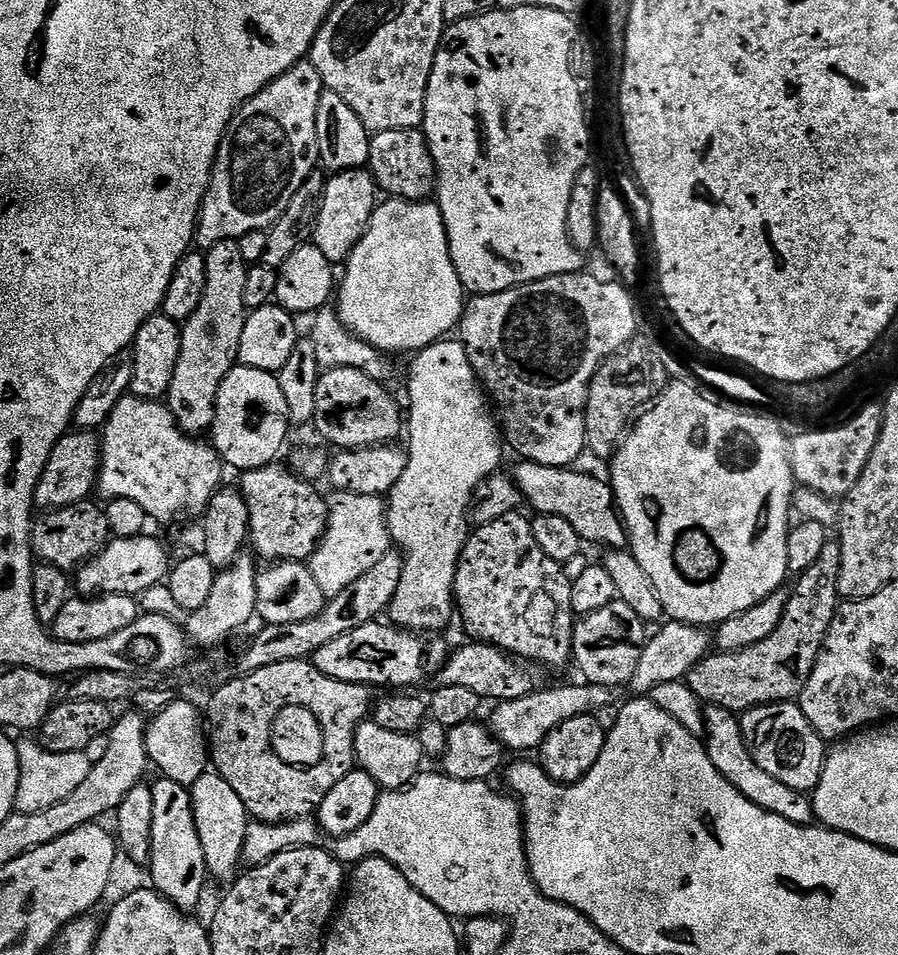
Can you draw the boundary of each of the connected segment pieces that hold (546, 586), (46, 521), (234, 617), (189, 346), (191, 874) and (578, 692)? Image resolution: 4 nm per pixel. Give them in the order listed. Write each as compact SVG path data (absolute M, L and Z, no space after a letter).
M523 511L502 514L502 518L479 525L469 535L452 587L454 608L473 641L493 644L503 652L521 660L531 660L545 669L564 668L572 660L572 639L577 621L572 610L572 581L566 578L563 564L554 562L554 558L546 558L542 546L534 539L531 519L524 515Z
M89 498L65 508L41 511L32 521L32 554L37 561L65 570L76 570L97 556L113 539L103 507Z
M242 554L228 568L219 569L205 604L198 606L198 610L187 613L186 631L189 641L193 645L205 644L206 647L210 648L214 644L220 644L227 636L234 635L239 628L246 627L251 620L254 620L256 599L258 598L258 590L256 589L258 564L251 555L249 556Z
M223 240L213 248L207 249L206 291L202 294L202 306L198 306L198 310L194 310L194 314L190 314L190 318L183 321L180 330L182 350L178 352L178 366L174 366L174 382L170 382L170 390L166 397L168 409L174 414L183 432L204 434L211 429L220 383L226 378L226 374L230 374L232 368L237 367L244 321L248 319L250 311L242 299L246 294L246 274L249 267L246 258L242 258L242 250L237 241Z
M165 778L158 779L157 784L151 785L154 794L154 830L152 831L152 868L151 887L160 892L170 903L175 904L181 910L192 910L196 903L204 896L204 887L210 883L206 854L202 854L202 838L198 838L198 826L194 822L194 810L192 809L192 794L187 787L178 782Z
M587 682L580 684L564 684L561 688L545 686L535 692L526 694L526 698L502 700L495 705L490 719L492 732L504 743L505 749L516 752L528 752L539 749L550 730L558 730L562 722L570 722L570 718L591 716L602 706L613 703L613 689Z

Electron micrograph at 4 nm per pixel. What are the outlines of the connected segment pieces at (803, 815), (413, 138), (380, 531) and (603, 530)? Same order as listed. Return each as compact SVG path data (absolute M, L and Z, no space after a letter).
M705 707L702 739L706 754L710 754L710 762L714 762L714 768L748 801L754 802L755 805L761 806L762 809L772 814L786 818L787 821L794 822L795 825L809 827L815 821L811 797L807 793L786 786L778 778L767 774L766 770L758 765L758 762L754 762L744 741L744 731L737 713L725 708Z
M420 128L386 130L372 136L366 165L381 193L401 200L428 200L436 191L436 167L428 139Z
M336 490L329 493L326 499L329 507L328 529L308 565L325 599L329 600L366 574L383 554L391 551L392 543L386 504L381 497Z
M529 460L517 463L514 479L524 495L524 504L532 507L536 514L558 514L566 518L574 530L578 530L581 541L601 544L604 550L620 550L628 543L628 531L616 509L616 496L607 479L599 480L588 472L576 472L575 467L551 468Z

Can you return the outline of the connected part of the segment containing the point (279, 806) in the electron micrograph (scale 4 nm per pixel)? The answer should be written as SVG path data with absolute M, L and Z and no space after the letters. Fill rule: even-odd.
M311 659L292 662L278 662L273 666L262 667L250 675L236 676L224 683L212 696L208 710L206 708L206 726L208 729L209 755L214 770L242 798L249 817L261 824L288 824L291 820L307 820L322 806L322 798L334 790L337 782L342 782L346 774L357 767L356 731L369 719L374 703L374 692L369 685L354 682L338 682L338 678L326 678L322 670L313 666ZM286 706L302 706L314 714L320 723L324 735L324 753L314 766L295 768L276 756L272 742L274 718Z

